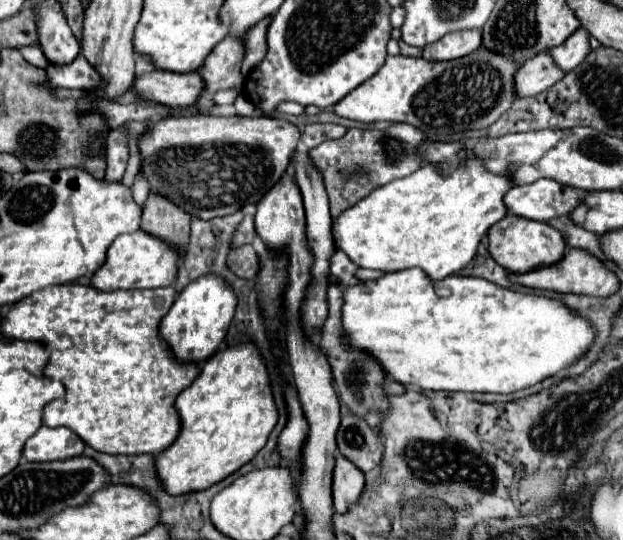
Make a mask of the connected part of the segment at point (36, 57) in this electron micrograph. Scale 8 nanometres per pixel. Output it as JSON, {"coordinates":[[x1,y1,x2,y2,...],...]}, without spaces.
{"coordinates":[[23,45,23,47,17,47,17,49,21,51,21,55,23,55,31,65,41,67,41,69,45,69,45,67,49,65,49,61,45,59,45,53,41,51,39,45]]}

